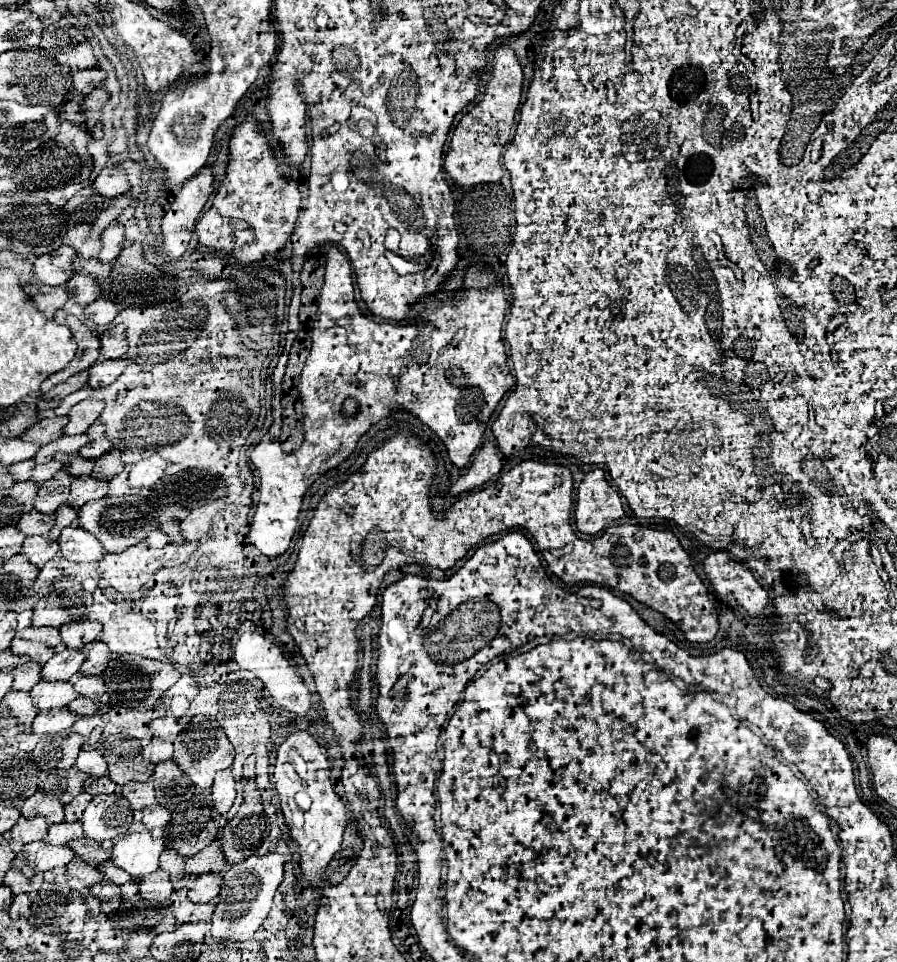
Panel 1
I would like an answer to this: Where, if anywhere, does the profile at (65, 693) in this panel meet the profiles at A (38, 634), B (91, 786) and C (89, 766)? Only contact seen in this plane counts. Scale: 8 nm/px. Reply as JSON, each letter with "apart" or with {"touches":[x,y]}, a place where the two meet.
{"A":"apart","B":"apart","C":"apart"}

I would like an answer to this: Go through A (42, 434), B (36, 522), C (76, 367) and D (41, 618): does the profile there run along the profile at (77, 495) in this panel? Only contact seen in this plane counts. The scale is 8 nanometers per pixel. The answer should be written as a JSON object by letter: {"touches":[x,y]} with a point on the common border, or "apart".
{"A":"apart","B":"apart","C":"apart","D":"apart"}

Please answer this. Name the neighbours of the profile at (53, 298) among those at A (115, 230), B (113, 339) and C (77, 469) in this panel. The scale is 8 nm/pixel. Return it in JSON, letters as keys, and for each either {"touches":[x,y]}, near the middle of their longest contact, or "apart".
{"A":"apart","B":"apart","C":"apart"}

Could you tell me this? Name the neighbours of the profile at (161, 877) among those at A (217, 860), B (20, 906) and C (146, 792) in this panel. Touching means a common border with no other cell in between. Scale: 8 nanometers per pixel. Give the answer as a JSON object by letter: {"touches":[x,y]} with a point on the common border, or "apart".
{"A":"apart","B":"apart","C":"apart"}

